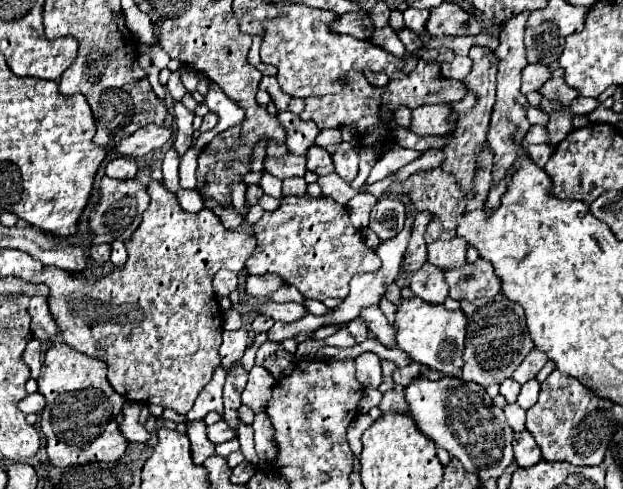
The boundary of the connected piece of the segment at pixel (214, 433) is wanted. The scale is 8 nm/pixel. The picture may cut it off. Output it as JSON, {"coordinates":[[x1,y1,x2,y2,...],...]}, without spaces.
{"coordinates":[[220,419,220,421,214,423,214,425,208,425,208,427,206,427,206,433,208,433,208,439,210,439,212,443,216,443,216,445,234,439,234,431,224,423,224,419]]}

